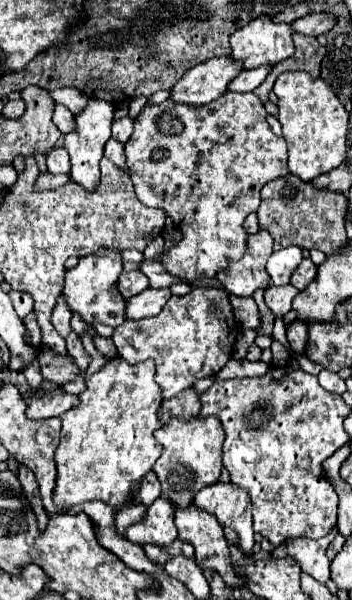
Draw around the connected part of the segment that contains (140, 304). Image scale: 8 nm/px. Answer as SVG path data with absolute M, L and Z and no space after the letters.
M163 287L163 289L145 289L143 293L131 297L127 301L127 319L145 319L145 317L153 317L157 315L163 305L171 299L171 289Z

